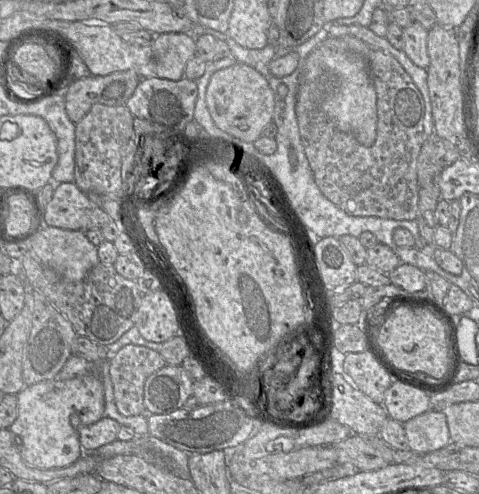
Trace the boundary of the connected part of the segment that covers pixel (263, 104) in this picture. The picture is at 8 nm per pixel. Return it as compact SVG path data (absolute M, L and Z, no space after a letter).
M235 62L213 73L206 90L206 105L220 130L244 142L254 143L262 136L264 127L272 122L275 99L267 80L258 71Z

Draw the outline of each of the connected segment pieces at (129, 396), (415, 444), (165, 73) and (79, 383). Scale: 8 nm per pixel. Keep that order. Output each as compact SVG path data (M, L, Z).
M128 344L111 359L102 363L107 363L107 373L113 384L118 411L127 417L145 414L144 383L151 374L167 365L164 358L157 351L148 347Z
M430 409L413 417L403 427L408 448L414 452L433 452L450 442L446 416L441 409Z
M186 33L155 35L151 46L156 77L181 80L187 62L195 56L195 37Z
M99 370L68 380L53 379L25 386L18 394L18 415L9 427L15 435L22 459L38 469L63 468L84 455L79 428L105 416L104 387Z

